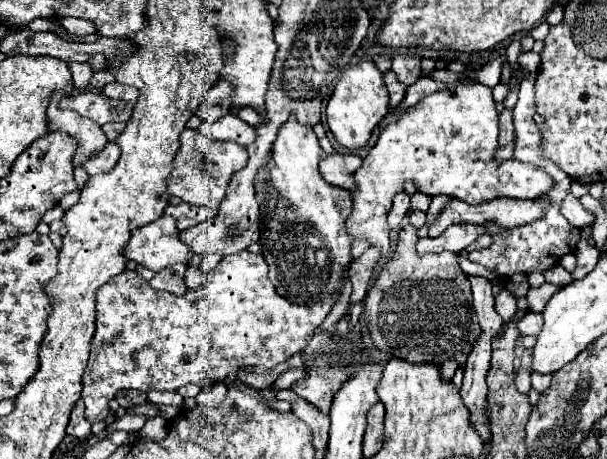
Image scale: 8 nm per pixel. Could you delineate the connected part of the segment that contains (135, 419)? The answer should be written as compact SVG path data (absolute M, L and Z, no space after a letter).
M126 414L124 418L120 418L120 420L116 420L112 426L108 426L108 432L106 432L106 436L110 436L114 430L124 430L124 432L140 432L142 430L142 426L146 424L146 416L142 416L142 414Z

